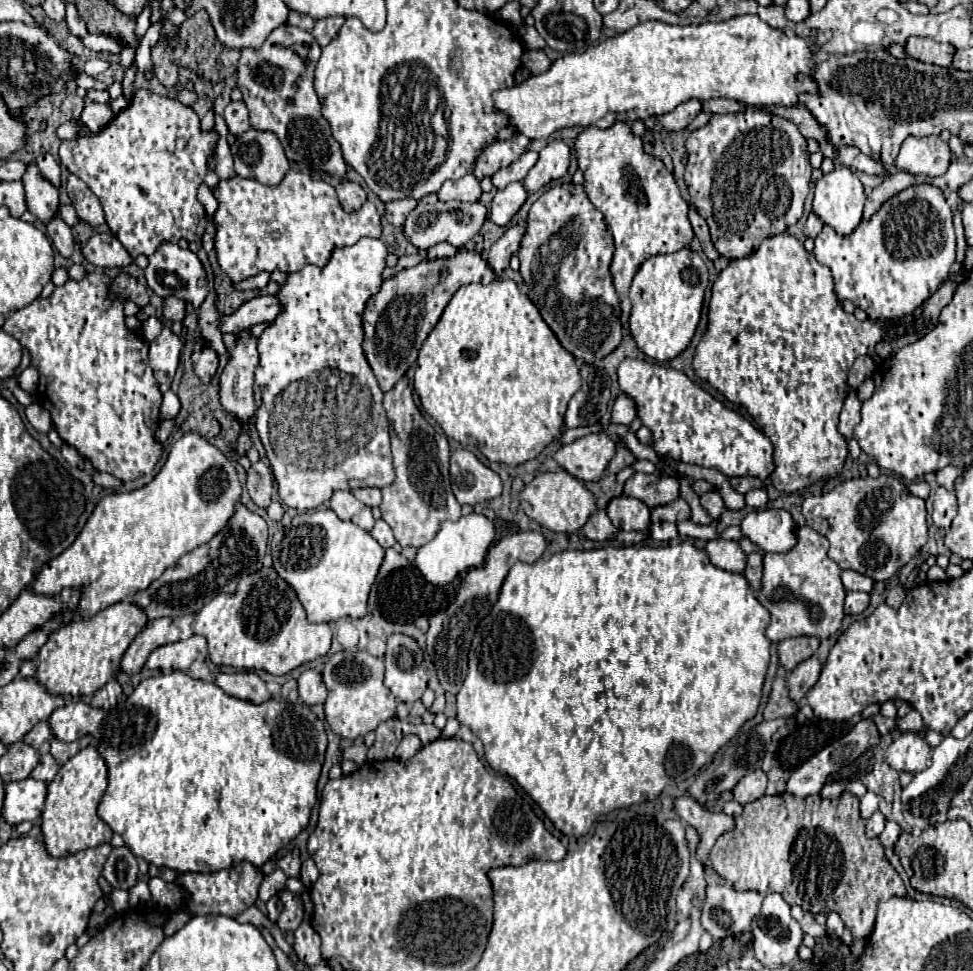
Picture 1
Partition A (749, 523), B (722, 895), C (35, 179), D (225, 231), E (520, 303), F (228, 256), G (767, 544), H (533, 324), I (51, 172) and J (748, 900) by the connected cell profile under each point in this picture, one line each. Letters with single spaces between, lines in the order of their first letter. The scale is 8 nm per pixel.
A G
B J
C
D F
E H
I

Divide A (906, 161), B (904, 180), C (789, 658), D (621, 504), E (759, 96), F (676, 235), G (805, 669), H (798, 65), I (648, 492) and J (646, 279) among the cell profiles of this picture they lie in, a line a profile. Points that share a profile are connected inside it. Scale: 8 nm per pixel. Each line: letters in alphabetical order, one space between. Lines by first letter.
A
B
C
D
E H
F
G
I
J

